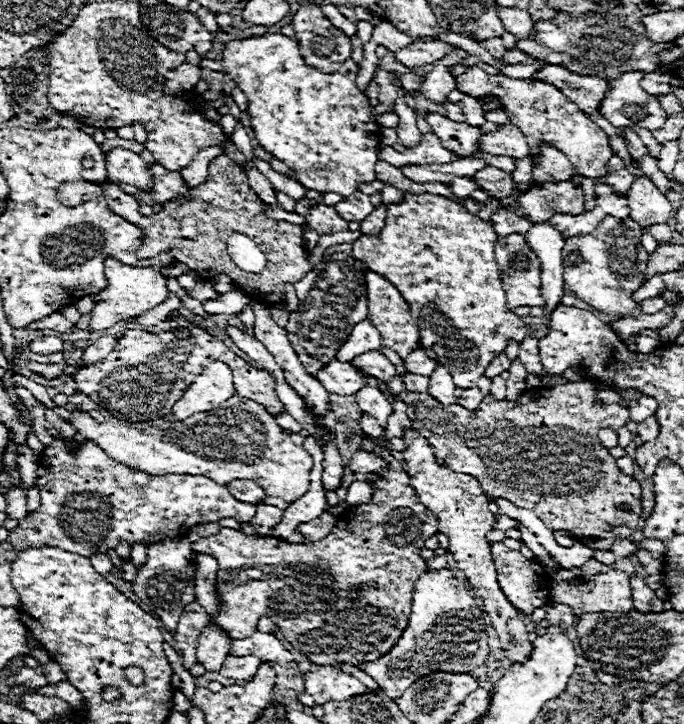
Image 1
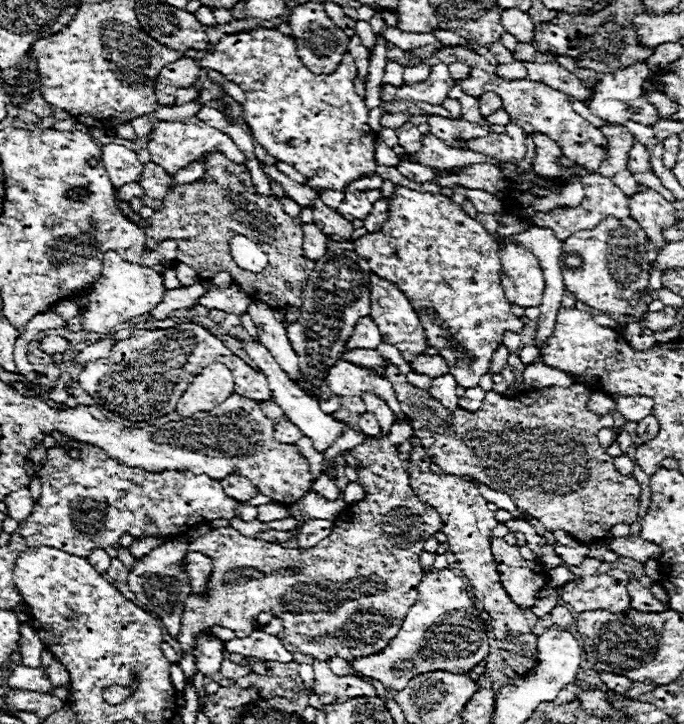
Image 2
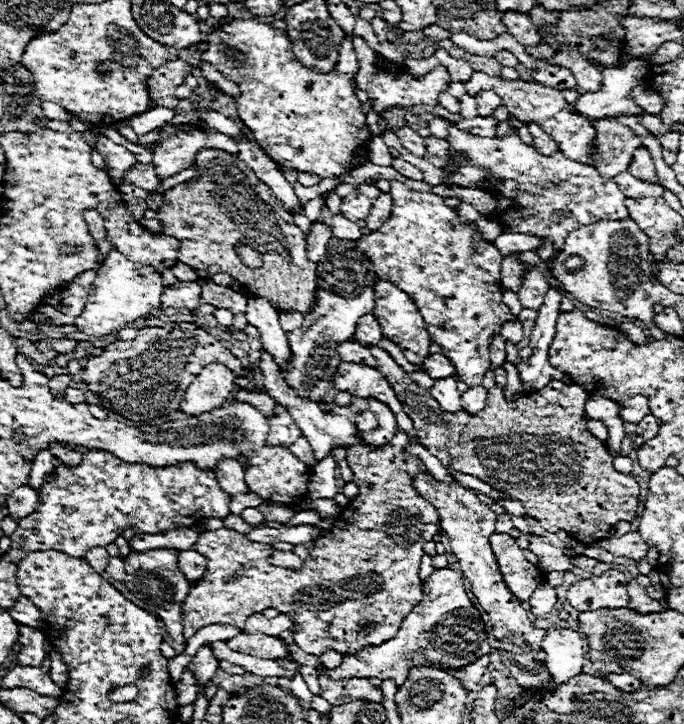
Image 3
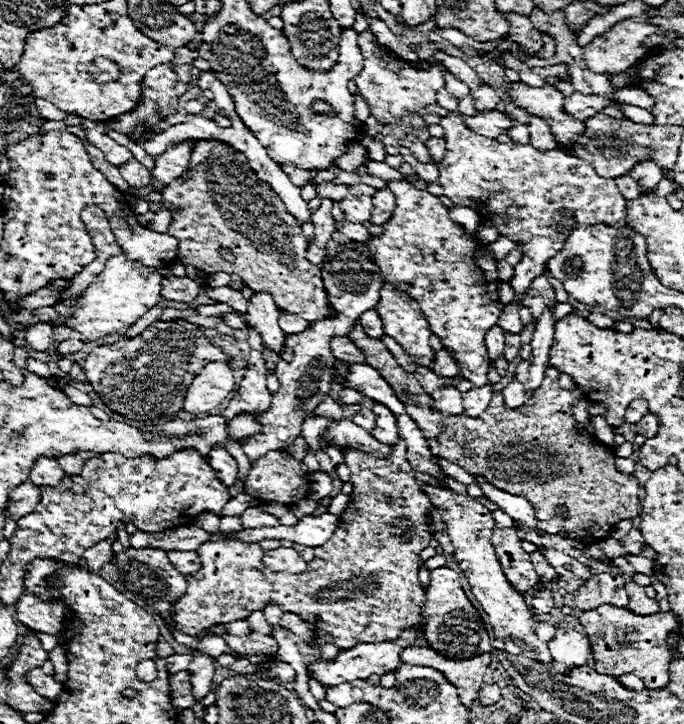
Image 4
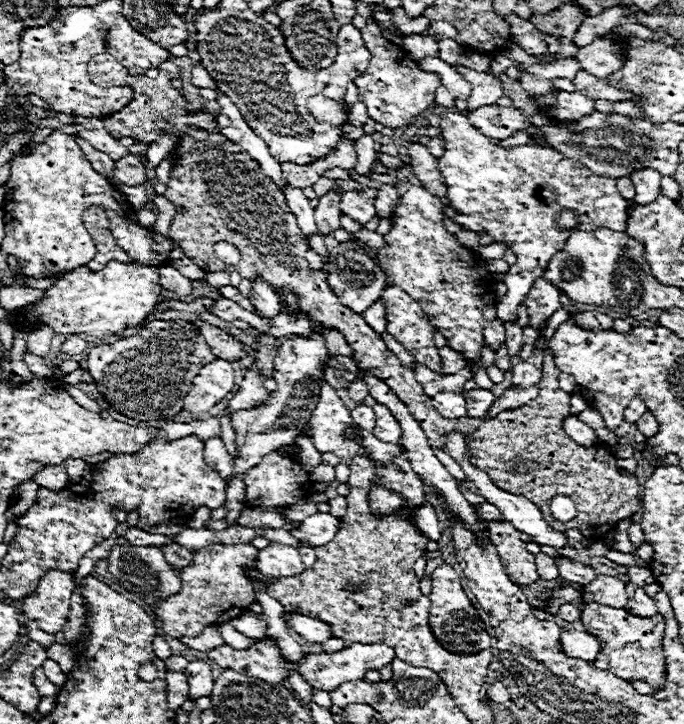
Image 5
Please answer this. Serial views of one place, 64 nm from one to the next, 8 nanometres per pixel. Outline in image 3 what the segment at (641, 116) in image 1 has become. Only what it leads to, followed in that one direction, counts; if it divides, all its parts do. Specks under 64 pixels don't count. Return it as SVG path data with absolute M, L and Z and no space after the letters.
M632 60L624 68L606 68L602 72L602 88L598 92L580 94L578 112L586 118L618 118L638 116L644 112L632 98L632 88L644 84L650 64L646 60Z

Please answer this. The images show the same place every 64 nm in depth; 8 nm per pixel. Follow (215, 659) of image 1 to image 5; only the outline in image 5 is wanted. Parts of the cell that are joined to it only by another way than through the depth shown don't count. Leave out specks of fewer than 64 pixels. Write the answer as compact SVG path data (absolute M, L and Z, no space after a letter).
M192 660L184 674L188 678L192 700L202 698L202 696L210 696L212 686L214 686L214 676L212 676L212 668L206 660Z

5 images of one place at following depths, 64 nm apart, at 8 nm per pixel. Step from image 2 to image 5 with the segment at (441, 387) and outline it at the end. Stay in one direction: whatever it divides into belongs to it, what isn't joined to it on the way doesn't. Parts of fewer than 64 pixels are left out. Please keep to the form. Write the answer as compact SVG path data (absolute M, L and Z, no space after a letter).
M438 392L432 396L432 406L444 416L444 418L462 418L466 416L466 402L460 392Z

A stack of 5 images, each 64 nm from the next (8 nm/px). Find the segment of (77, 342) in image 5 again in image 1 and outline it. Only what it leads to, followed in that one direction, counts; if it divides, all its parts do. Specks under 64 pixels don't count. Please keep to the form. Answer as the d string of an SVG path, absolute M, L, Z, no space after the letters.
M36 336L28 344L28 350L42 354L42 356L48 356L48 354L54 354L54 352L62 352L62 344L64 342L60 338L54 338L54 336Z

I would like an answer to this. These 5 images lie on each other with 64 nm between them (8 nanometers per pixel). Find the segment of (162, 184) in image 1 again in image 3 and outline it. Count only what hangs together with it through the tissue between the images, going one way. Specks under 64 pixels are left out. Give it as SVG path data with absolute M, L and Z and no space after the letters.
M136 164L128 174L126 174L128 182L140 186L142 190L146 190L148 194L158 194L158 186L160 186L160 176L154 168L154 164Z

